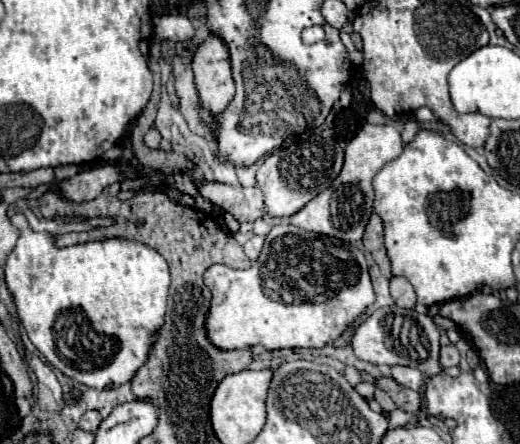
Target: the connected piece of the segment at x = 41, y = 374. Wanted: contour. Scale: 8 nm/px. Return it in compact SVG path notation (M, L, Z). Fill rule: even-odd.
M27 355L27 361L29 361L29 367L33 369L33 373L37 375L37 381L43 383L43 385L47 385L51 389L57 405L63 405L63 391L61 391L61 385L57 381L55 373L37 355Z

